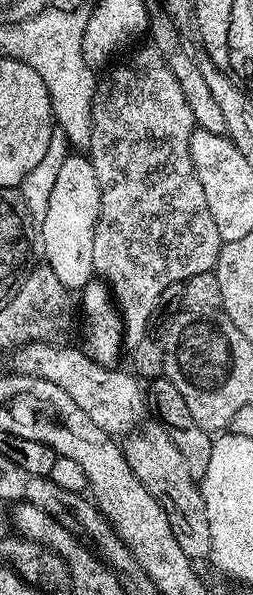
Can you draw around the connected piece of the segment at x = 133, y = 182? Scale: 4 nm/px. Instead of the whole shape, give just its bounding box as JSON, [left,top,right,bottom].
[89,48,225,343]

